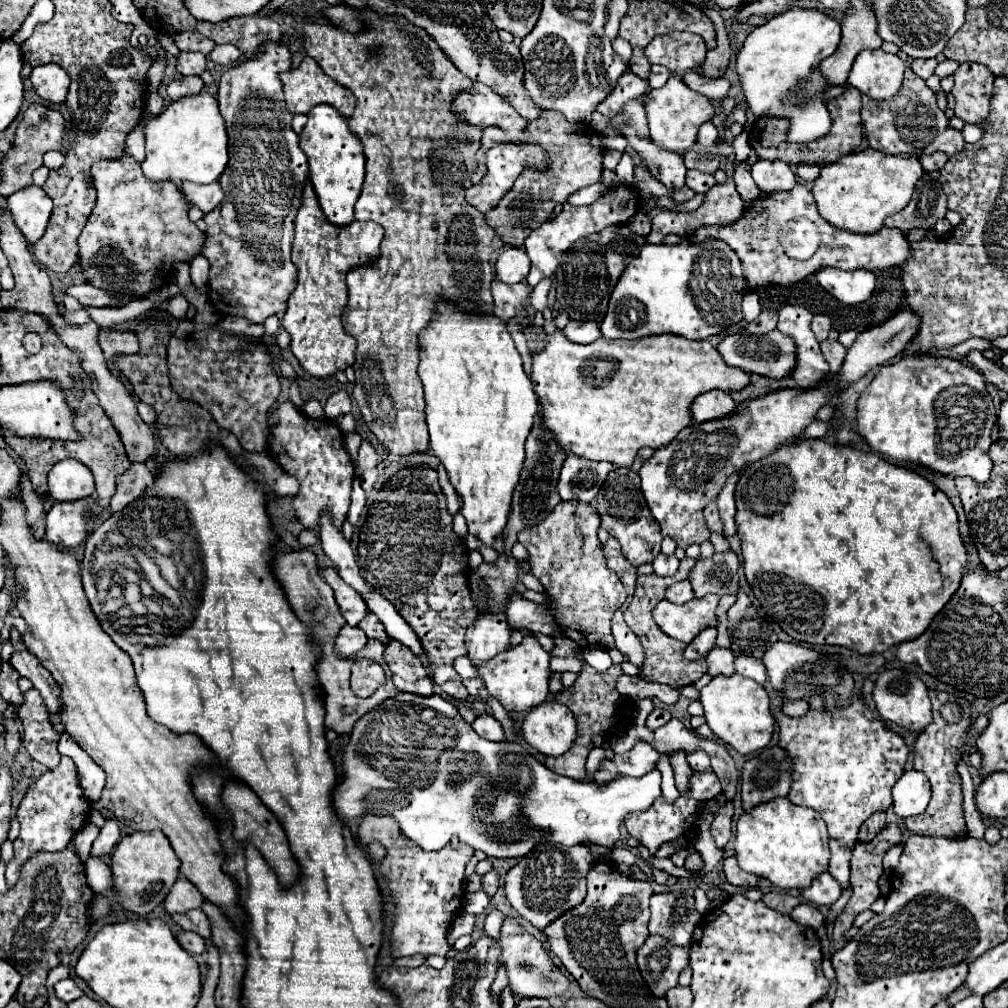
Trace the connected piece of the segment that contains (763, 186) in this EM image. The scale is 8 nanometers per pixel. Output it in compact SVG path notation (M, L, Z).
M758 160L752 168L752 178L762 192L788 192L796 186L798 178L794 170L780 160Z

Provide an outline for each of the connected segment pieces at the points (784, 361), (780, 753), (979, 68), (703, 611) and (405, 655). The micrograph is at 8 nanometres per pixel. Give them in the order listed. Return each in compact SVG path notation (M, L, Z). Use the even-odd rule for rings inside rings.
M772 330L766 336L750 336L750 334L726 336L718 344L718 352L722 354L726 364L730 364L730 366L742 368L744 372L750 372L750 374L760 374L760 376L778 378L778 380L790 376L790 372L794 370L794 364L796 364L794 340L790 340L790 336L786 336L778 330Z
M780 746L762 750L746 760L742 768L742 808L750 808L770 802L778 796L786 796L790 790L790 760Z
M976 62L960 64L954 72L952 96L956 100L954 114L966 124L980 124L986 120L994 78L986 66Z
M714 594L704 596L704 598L694 598L682 606L676 606L668 600L662 600L652 610L652 616L664 634L668 634L674 640L688 644L704 628L716 626L716 614L714 612L716 612L718 600L720 598Z
M392 640L386 646L384 660L390 666L392 682L400 692L410 692L416 696L432 696L432 678L428 676L422 660L414 656L400 642Z

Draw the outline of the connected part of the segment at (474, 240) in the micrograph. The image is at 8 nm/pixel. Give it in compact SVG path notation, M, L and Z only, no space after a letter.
M372 10L358 12L364 16L366 30L352 36L320 16L314 22L306 22L304 48L330 78L356 96L356 110L348 126L362 142L366 156L366 178L356 202L356 220L372 220L386 230L380 258L374 264L354 268L346 276L348 306L342 312L342 324L358 342L354 398L370 432L392 454L410 456L414 452L426 452L428 448L428 428L424 420L426 402L416 372L420 352L418 334L430 322L438 298L462 304L466 310L474 312L488 314L494 310L490 294L490 256L506 242L486 224L484 214L464 200L464 192L472 186L470 178L476 170L474 156L480 148L482 130L458 122L456 114L450 112L450 104L456 94L472 86L472 80L444 56L422 28L416 28L402 16L382 18Z

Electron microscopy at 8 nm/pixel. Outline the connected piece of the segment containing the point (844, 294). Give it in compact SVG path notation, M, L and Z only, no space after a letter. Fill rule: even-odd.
M822 268L816 278L818 284L842 304L860 304L868 300L876 286L876 278L868 270L846 272L838 268Z

